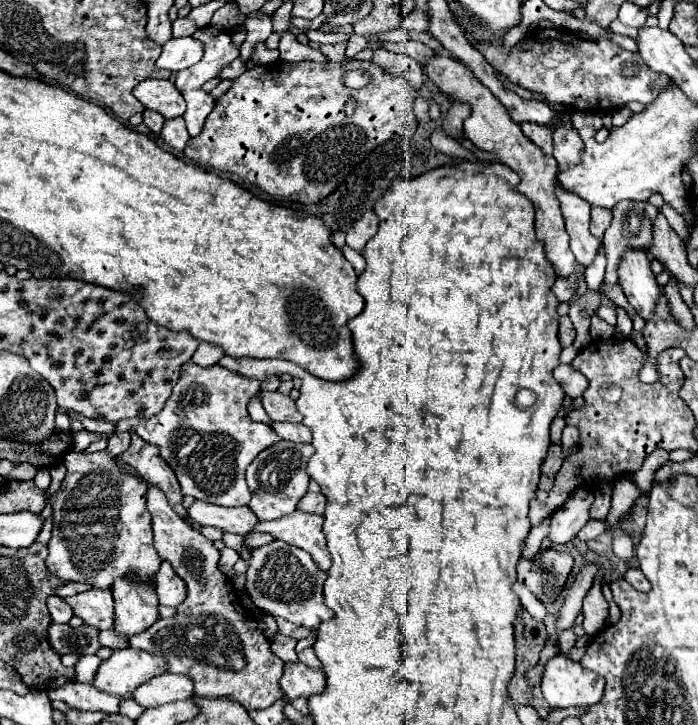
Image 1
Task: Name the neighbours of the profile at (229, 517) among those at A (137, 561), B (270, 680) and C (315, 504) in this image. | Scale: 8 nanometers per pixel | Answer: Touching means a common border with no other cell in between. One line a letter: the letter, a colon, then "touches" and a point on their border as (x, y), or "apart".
A: apart
B: touches (192, 522)
C: apart

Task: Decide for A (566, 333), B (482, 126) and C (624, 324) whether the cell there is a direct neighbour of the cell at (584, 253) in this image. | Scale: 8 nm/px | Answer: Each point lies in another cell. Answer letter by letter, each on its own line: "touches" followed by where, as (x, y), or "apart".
A: apart
B: touches (565, 226)
C: apart

